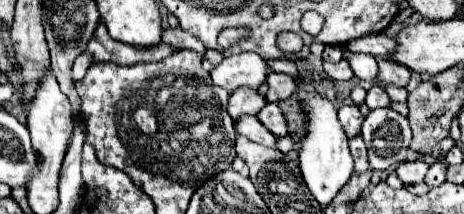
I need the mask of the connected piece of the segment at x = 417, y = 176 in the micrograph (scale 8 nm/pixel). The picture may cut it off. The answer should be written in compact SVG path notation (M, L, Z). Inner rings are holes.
M421 159L411 161L411 163L401 163L397 167L397 175L407 187L411 187L415 183L423 183L427 171L429 171L429 165L425 161L421 161Z

